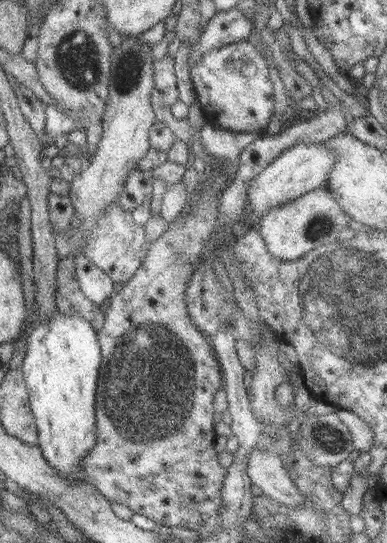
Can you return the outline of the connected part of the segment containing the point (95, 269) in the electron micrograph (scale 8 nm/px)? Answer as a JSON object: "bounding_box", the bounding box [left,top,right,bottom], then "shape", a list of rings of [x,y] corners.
{"bounding_box":[75,253,114,307],"shape":[[[84,253],[82,257],[76,257],[75,275],[84,295],[96,305],[104,307],[114,292],[113,279]]]}

